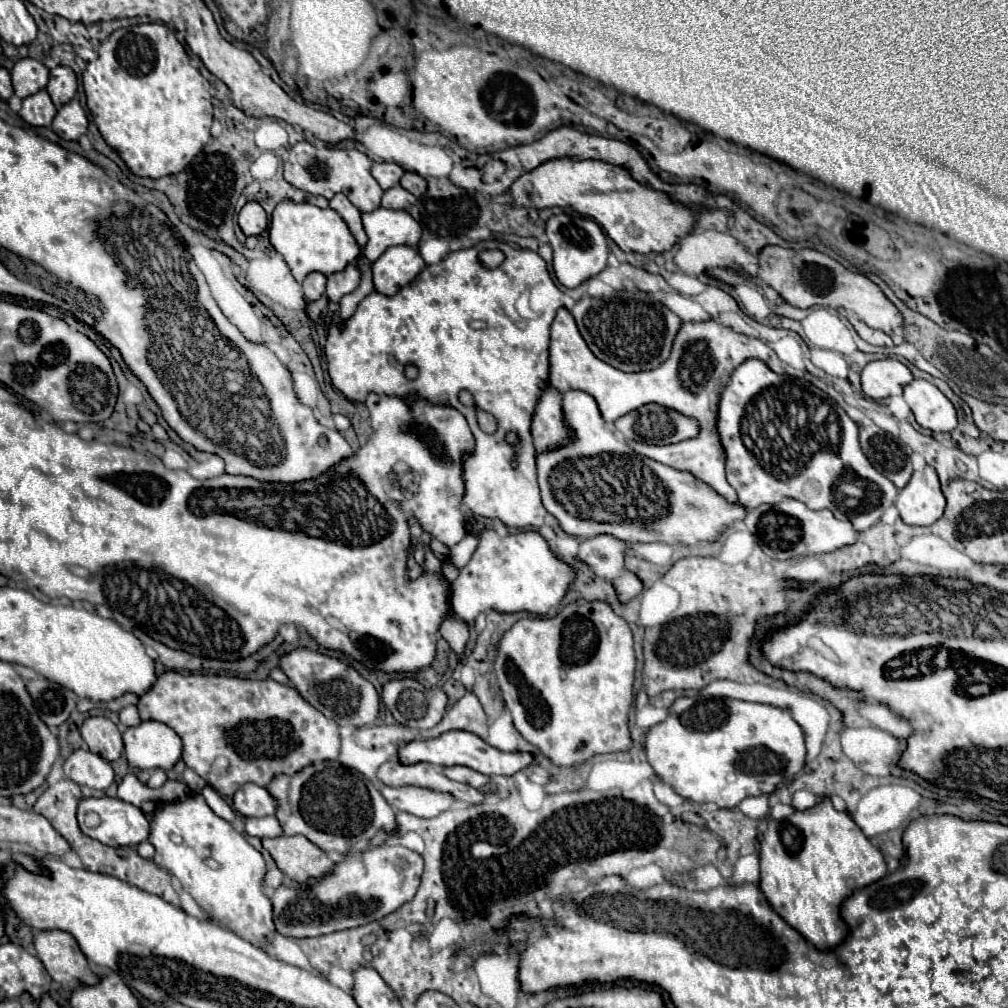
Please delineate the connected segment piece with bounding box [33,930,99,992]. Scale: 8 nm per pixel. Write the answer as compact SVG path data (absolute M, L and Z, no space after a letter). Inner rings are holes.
M39 932L33 944L47 974L61 984L63 990L73 992L77 986L93 986L99 982L99 976L91 970L85 954L69 932Z

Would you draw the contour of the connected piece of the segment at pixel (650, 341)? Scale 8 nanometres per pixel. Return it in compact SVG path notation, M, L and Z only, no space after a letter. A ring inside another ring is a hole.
M621 290L611 300L583 296L571 314L589 350L599 360L623 372L641 372L661 366L669 358L673 340L681 328L679 316L641 290Z

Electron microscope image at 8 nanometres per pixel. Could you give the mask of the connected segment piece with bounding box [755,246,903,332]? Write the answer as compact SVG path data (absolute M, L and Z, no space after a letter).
M765 246L757 256L759 260L759 276L763 282L771 284L785 302L797 308L811 308L811 306L827 306L827 308L845 308L851 310L871 328L879 328L885 332L895 332L901 328L903 318L899 310L885 298L877 284L873 284L867 276L851 272L843 268L837 260L821 254L817 250L791 250L781 246Z

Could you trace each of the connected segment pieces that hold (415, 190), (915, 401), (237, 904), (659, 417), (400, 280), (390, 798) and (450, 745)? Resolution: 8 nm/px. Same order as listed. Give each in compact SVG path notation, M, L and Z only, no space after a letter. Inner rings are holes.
M405 172L405 174L403 174L403 180L401 180L401 186L403 186L407 192L411 192L413 196L417 196L417 198L421 198L421 196L425 194L425 190L427 190L425 178L421 178L421 176L415 174L415 172Z
M913 380L903 394L917 424L931 432L951 432L957 424L957 412L949 398L927 380Z
M189 794L183 802L159 806L151 820L149 842L155 846L155 856L153 856L155 864L177 876L181 880L183 890L193 896L193 900L207 912L211 920L235 932L237 936L263 936L259 944L263 950L273 942L273 938L277 936L273 926L273 908L269 898L261 892L263 876L265 876L265 860L245 840L241 832L237 832L227 820L219 818L207 806L201 794Z
M659 404L641 406L639 410L615 420L613 426L623 432L627 440L657 446L675 444L693 438L699 432L695 420L685 418L679 412Z
M391 246L371 266L375 290L383 296L395 296L399 288L407 286L425 268L417 248Z
M383 786L381 794L391 804L391 808L409 812L419 818L435 818L437 814L449 810L455 802L455 798L447 792L435 792L419 786L401 786L401 788Z
M455 730L455 732L445 732L433 740L413 740L409 744L405 744L399 750L399 760L403 764L415 764L415 762L431 762L437 766L469 766L485 776L513 776L525 768L529 768L535 762L533 754L527 752L503 752L497 750L493 746L489 746L485 740L481 740L479 736L471 734L471 732L463 732L463 730Z

